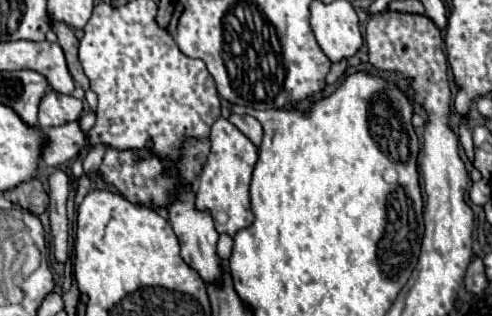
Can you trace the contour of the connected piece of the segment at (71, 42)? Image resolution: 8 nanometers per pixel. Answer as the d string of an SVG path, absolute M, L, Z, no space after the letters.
M53 21L53 31L59 37L59 45L61 45L63 53L65 53L65 59L67 59L67 65L69 65L69 71L71 71L75 83L87 91L89 89L89 81L87 81L87 75L83 73L81 61L77 57L77 53L79 53L79 39L75 37L73 29L67 27L61 21Z

